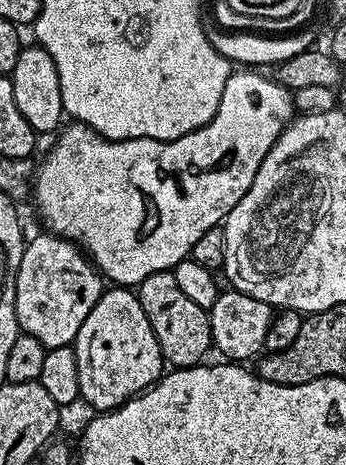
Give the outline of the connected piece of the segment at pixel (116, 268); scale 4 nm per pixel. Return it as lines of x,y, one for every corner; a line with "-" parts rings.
250,67
231,72
228,83
224,83
224,95
220,95
220,107
216,107
216,115
204,127
200,127
188,135
180,135
180,139
175,141
161,141
147,137
113,141
107,137
101,137
94,129
89,129
87,125
70,123
66,130
63,128
57,134
57,137
59,136
58,142
55,143
50,158
37,170
32,186
32,202
34,201
43,223
46,224
43,226
58,237
73,241
94,262
95,269
102,274
103,278
115,286
136,287
144,279
148,279
148,275
174,270
180,262
189,258
192,247
196,247
196,242
204,236
204,231
219,228
225,222
226,216
232,211
232,207
236,207
236,203
240,203
240,199
244,199
248,187
252,187
252,179
256,179
256,171
260,171
260,163
264,163
264,155
268,155
268,151
272,151
276,139
280,139
283,129
296,116
294,101
290,98
293,97
291,90
282,86
273,76
265,77
262,73
265,72
255,71

